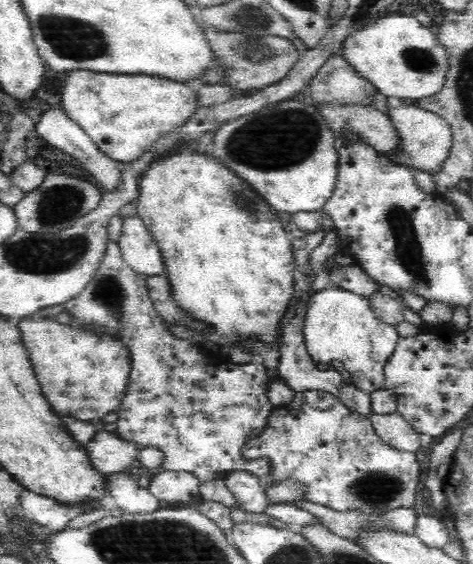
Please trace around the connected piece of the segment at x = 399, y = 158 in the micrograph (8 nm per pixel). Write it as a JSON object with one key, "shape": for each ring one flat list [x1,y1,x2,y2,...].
{"shape":[[400,104,389,109,387,116,394,129,396,142,390,152,377,152,379,160,386,160,390,167,406,169,412,174,426,172,438,183,451,152,450,127,437,113,426,111,415,104]]}

